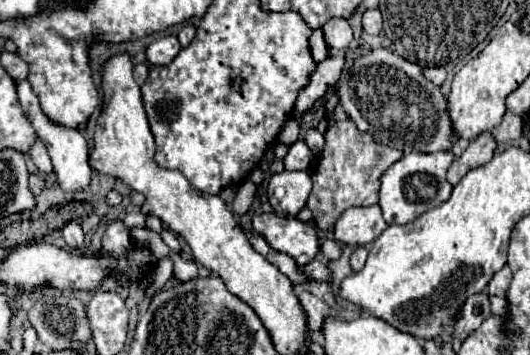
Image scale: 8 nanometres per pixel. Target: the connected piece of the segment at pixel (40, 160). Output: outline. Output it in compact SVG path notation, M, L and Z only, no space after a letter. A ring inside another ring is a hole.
M39 139L33 143L33 147L31 147L29 153L31 153L31 159L33 159L33 163L37 165L39 171L45 171L45 173L53 171L51 161L49 161L49 155L47 155L47 149L45 149L45 145Z

